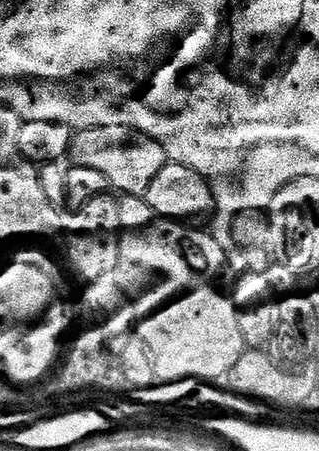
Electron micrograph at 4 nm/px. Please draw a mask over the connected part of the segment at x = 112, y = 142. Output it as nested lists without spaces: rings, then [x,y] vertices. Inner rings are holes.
[[[124,126],[113,128],[89,128],[78,131],[71,140],[70,161],[81,168],[93,168],[105,175],[111,190],[120,195],[137,194],[145,196],[149,184],[157,180],[161,168],[169,164],[165,148],[157,140]]]

